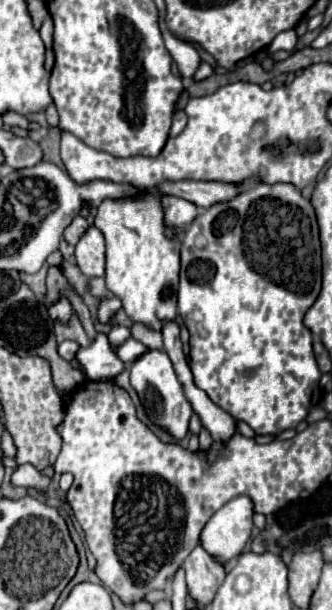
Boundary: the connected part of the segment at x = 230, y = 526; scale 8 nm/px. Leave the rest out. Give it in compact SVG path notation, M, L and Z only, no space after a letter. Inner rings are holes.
M246 494L232 498L218 512L214 512L204 526L200 536L204 548L224 562L240 556L252 534L252 516L254 504Z

